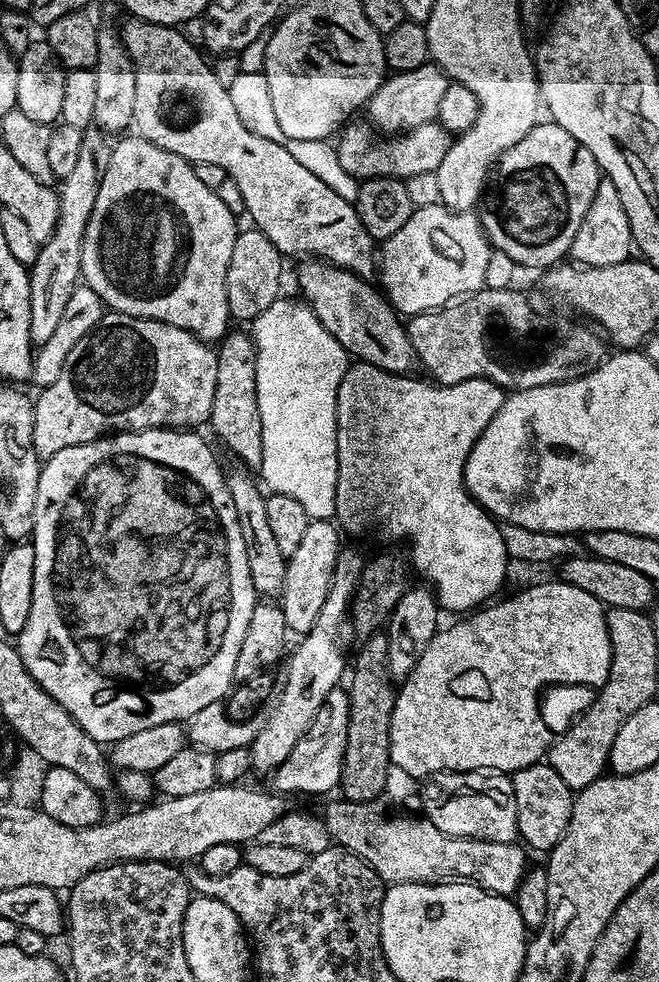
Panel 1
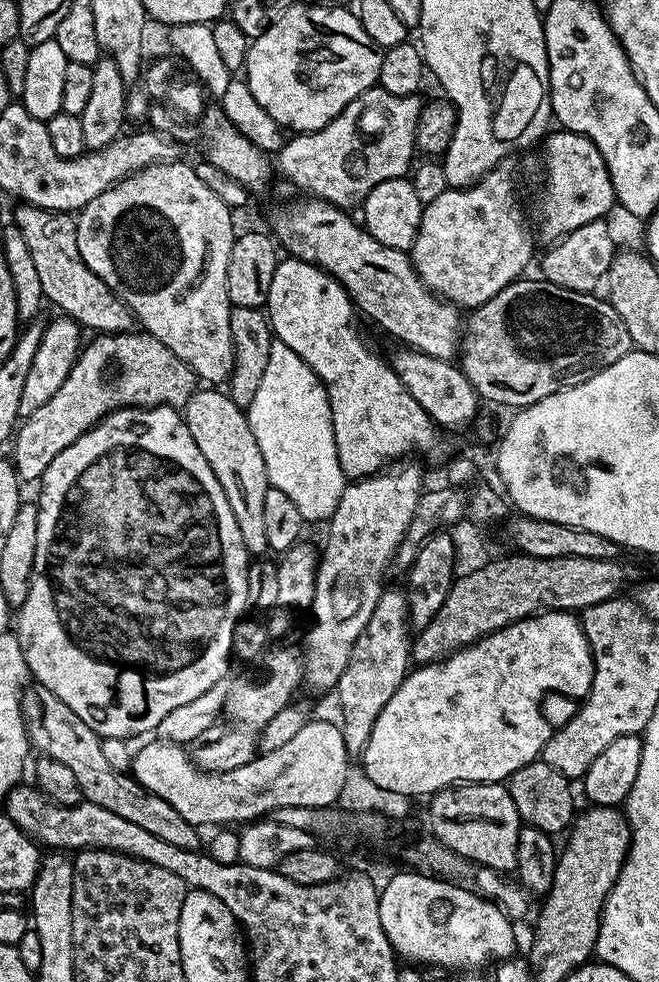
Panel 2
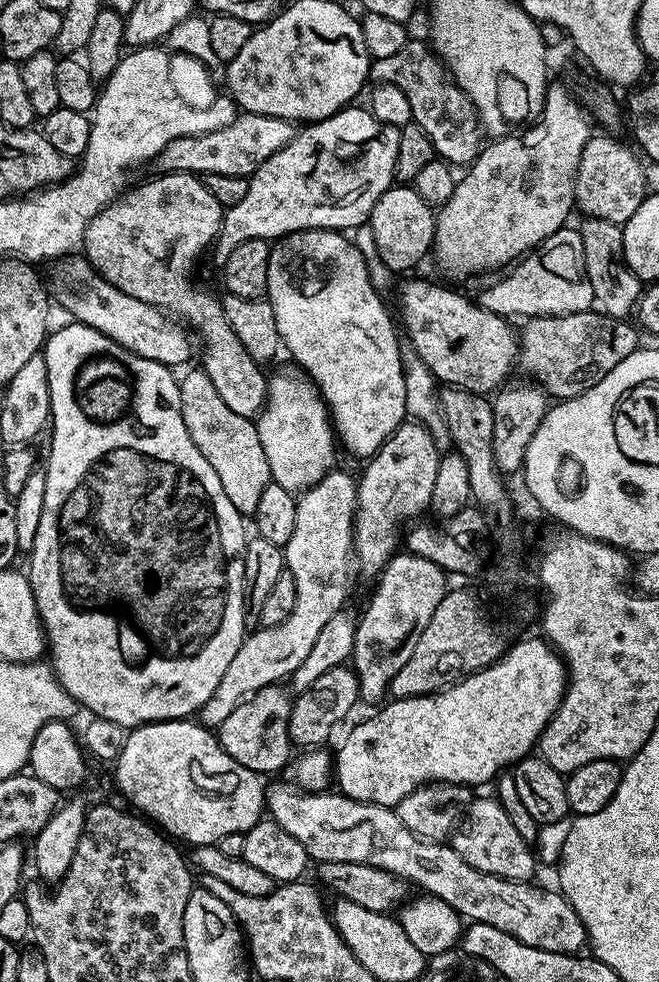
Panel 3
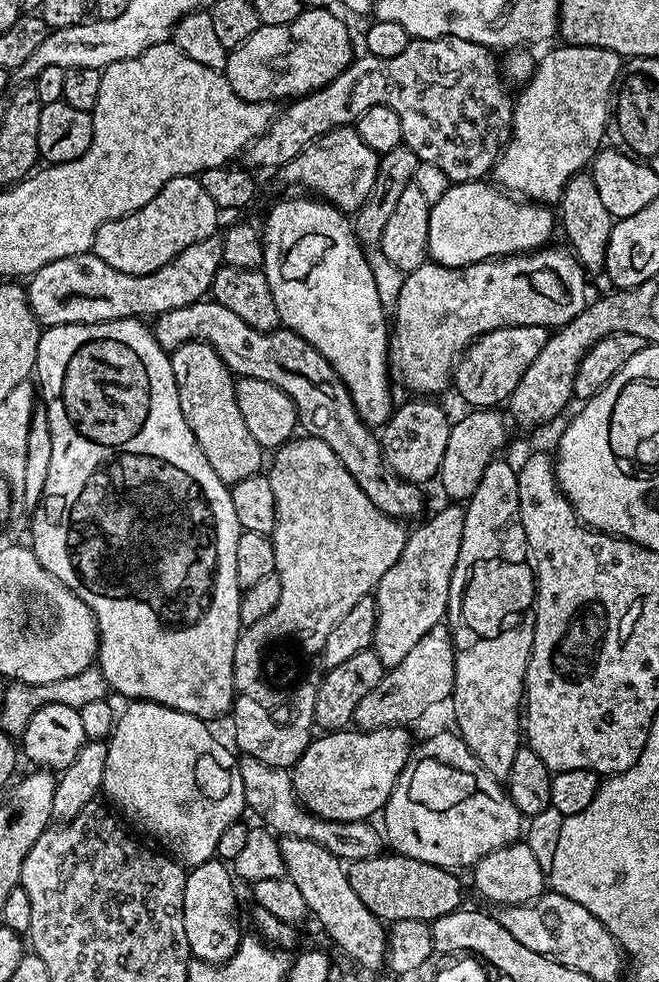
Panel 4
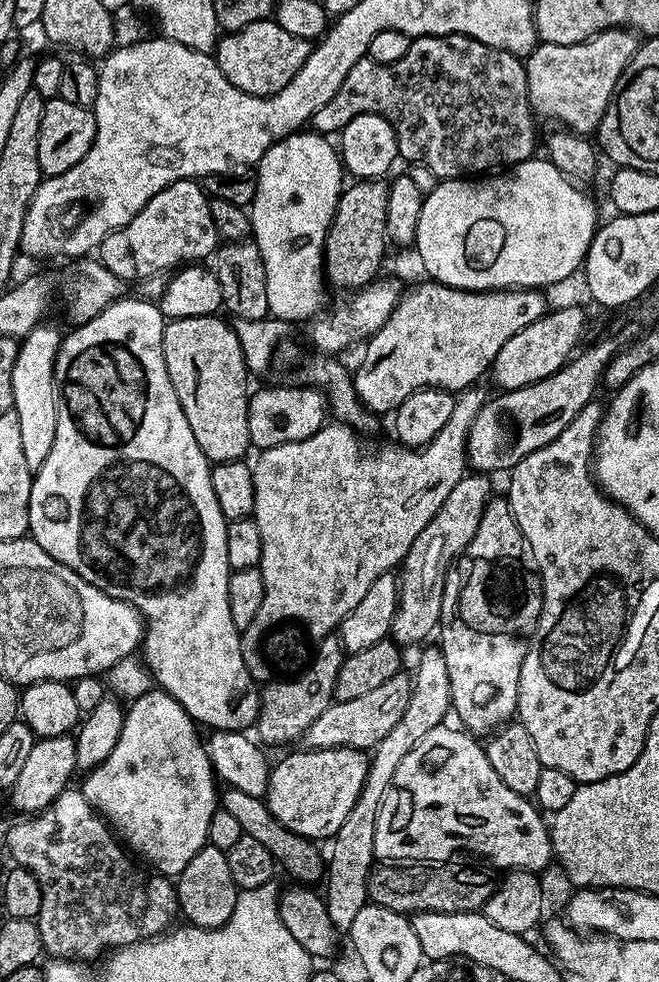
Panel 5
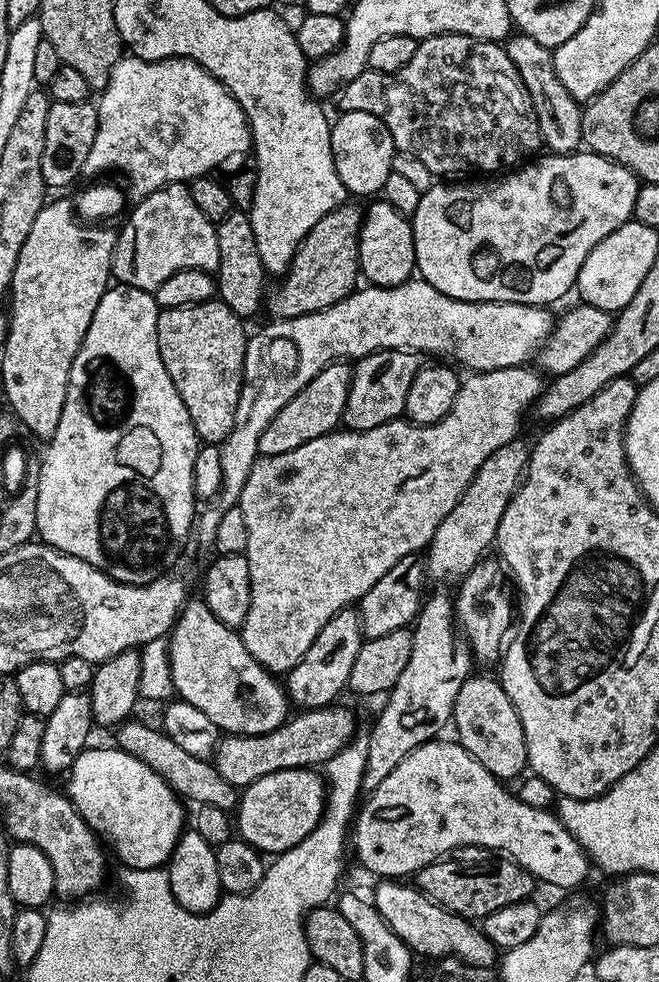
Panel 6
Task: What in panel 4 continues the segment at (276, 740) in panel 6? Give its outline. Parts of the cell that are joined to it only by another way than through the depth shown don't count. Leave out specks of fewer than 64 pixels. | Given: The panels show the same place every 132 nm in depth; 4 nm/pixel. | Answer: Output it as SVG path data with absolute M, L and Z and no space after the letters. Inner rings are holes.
M442 622L430 630L430 634L422 634L422 639L414 645L414 650L398 662L398 666L385 671L382 682L358 702L358 710L354 710L352 724L357 729L369 732L379 728L398 728L412 726L419 716L424 716L435 704L449 699L454 686L454 658L456 651L452 645L452 634L447 623Z

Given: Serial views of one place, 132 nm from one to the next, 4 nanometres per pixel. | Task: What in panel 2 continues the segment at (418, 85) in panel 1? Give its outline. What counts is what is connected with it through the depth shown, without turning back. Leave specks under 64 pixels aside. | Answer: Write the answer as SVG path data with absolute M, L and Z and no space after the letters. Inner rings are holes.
M379 86L367 88L322 130L285 139L275 157L275 167L279 175L281 172L294 187L304 191L301 193L351 210L367 198L378 182L409 175L414 164L414 126L418 126L421 103L419 95L398 96Z

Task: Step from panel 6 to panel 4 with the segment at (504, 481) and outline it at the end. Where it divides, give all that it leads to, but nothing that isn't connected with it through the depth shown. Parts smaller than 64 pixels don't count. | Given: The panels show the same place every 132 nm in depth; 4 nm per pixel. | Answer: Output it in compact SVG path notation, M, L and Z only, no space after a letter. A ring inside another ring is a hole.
M452 502L441 512L436 512L432 517L429 515L423 522L417 523L409 531L408 541L398 554L398 562L382 574L375 590L376 609L378 618L374 626L374 638L372 639L372 651L378 654L378 658L384 663L385 669L398 666L414 645L422 639L422 634L430 634L434 626L438 626L448 615L448 599L450 598L450 578L454 574L454 566L458 562L458 550L462 546L462 526L464 525L464 508L459 503Z

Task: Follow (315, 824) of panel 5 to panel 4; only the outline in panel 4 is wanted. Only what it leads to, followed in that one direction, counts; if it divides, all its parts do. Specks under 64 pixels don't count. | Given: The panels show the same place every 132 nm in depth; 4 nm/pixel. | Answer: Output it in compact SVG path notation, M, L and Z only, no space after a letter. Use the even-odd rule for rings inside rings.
M401 726L398 728L379 728L378 730L341 730L320 734L308 745L308 749L298 758L296 764L290 768L292 785L300 803L316 816L323 820L351 820L367 821L383 809L390 798L396 779L406 765L414 747L414 740L408 737L409 729Z

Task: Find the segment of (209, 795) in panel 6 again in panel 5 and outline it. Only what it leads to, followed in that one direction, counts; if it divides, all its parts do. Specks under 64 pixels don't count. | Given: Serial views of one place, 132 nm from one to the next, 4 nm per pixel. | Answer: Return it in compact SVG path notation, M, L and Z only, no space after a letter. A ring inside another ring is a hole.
M225 787L218 796L219 807L225 808L235 820L242 825L244 835L258 838L266 850L270 850L276 863L281 869L286 870L287 874L292 876L300 884L314 884L323 877L325 861L323 853L320 854L319 848L313 841L308 840L305 836L296 835L290 830L286 830L270 814L267 803L261 797L254 794L246 794L243 790L237 788Z

